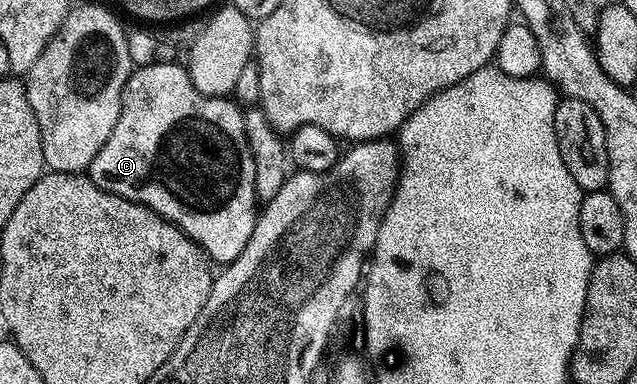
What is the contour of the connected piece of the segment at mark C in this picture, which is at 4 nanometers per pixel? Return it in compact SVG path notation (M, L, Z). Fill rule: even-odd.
M167 63L150 64L132 71L123 87L117 126L113 126L109 142L97 150L89 175L101 190L144 204L170 224L175 224L216 265L226 266L245 250L257 219L253 156L245 138L244 109L226 96L201 94L182 63Z

